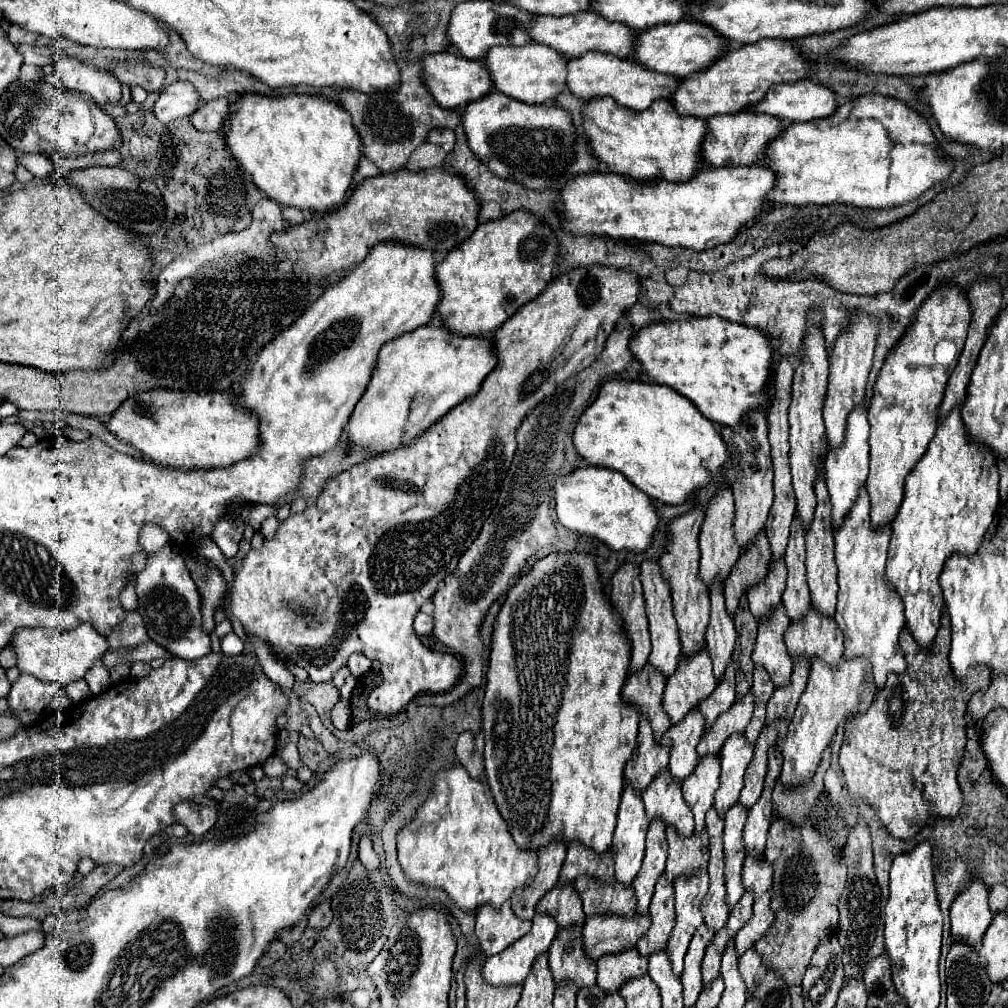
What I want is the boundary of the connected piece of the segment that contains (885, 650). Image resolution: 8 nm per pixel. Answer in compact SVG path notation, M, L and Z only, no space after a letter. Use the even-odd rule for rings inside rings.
M862 489L862 497L858 497L858 505L852 509L850 517L844 521L842 529L834 533L836 535L836 567L838 567L838 607L836 607L836 625L840 627L842 635L844 635L844 657L846 659L868 659L872 665L872 673L874 673L874 683L876 689L884 689L886 687L886 677L888 673L896 673L902 675L906 669L906 661L902 655L902 649L898 645L900 641L900 633L904 629L904 621L902 621L902 607L898 605L898 597L894 597L894 593L890 593L890 589L886 589L886 581L884 581L884 567L886 567L886 553L888 553L888 541L890 541L890 527L878 529L874 531L870 527L870 503L868 503L868 493L866 489Z

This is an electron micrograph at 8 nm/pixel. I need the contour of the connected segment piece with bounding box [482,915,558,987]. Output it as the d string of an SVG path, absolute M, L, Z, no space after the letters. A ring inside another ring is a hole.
M534 917L530 933L518 941L518 945L510 945L502 953L486 959L482 967L482 977L492 987L518 987L526 981L534 961L544 955L556 935L556 925L550 917Z

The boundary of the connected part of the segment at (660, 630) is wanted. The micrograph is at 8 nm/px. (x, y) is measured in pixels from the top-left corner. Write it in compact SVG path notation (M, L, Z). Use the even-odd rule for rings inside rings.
M644 561L640 567L640 581L642 581L642 591L644 591L644 601L646 601L646 617L650 625L650 637L652 637L652 651L648 657L648 663L662 673L666 679L674 675L676 665L678 665L678 629L676 621L672 615L672 599L670 599L670 589L668 583L660 577L660 567L658 563Z

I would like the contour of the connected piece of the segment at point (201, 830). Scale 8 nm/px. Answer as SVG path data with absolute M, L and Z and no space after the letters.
M184 801L174 807L174 815L180 825L184 825L192 835L204 835L208 833L216 819L218 819L218 809L216 805L204 805L204 803L192 803Z

